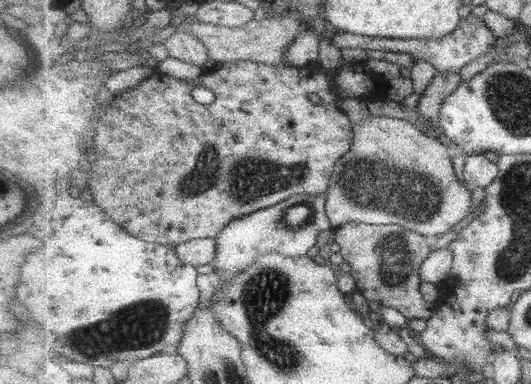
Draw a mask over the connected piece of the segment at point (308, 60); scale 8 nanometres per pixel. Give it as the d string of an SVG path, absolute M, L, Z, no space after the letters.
M318 30L300 32L294 44L286 52L285 64L288 67L310 67L318 63L321 38Z

